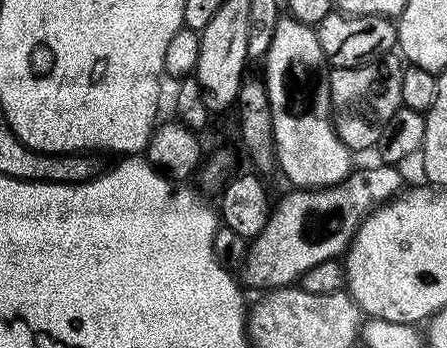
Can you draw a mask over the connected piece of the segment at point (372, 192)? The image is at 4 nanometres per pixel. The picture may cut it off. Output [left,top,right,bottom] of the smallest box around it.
[241,164,404,291]

